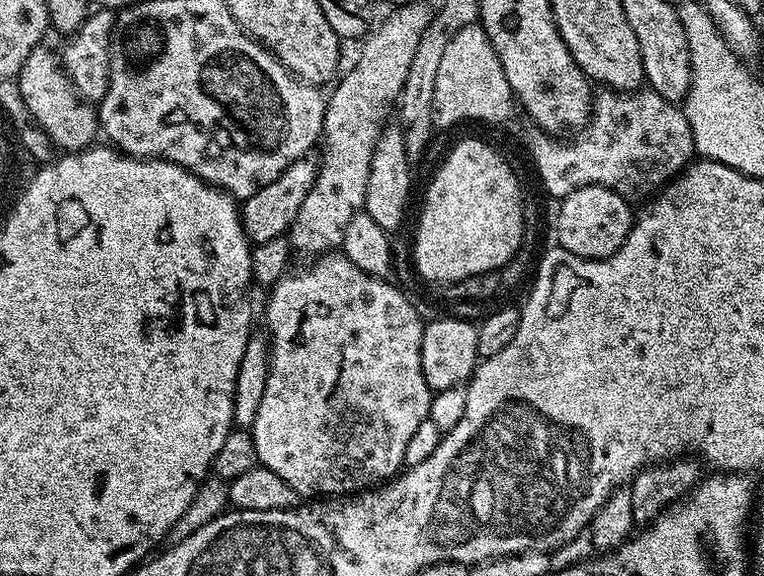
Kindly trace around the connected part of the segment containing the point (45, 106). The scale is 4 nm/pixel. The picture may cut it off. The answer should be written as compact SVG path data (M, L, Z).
M41 46L35 48L30 54L30 58L26 58L26 62L22 66L18 83L22 90L22 98L26 98L26 106L30 106L30 114L34 114L34 118L41 126L48 131L48 136L52 139L53 145L57 149L67 150L69 153L81 151L93 143L92 140L98 136L98 112L91 103L82 102L80 95L76 93L76 87L72 85L72 79L64 72L64 65L52 52L47 52L47 47Z

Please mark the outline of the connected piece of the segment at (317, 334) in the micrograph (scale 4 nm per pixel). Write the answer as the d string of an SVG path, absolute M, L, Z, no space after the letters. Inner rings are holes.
M325 254L309 264L312 264L309 268L300 268L297 272L289 271L281 280L271 285L268 309L264 312L268 319L267 335L270 337L268 377L262 402L259 403L250 431L254 438L259 467L274 470L274 474L278 474L278 478L282 478L282 482L286 482L286 486L293 488L302 498L339 498L393 479L404 468L406 445L409 444L414 430L418 430L418 426L422 426L422 422L428 419L434 393L422 374L422 334L425 321L420 320L415 306L394 285L387 284L387 279L358 270L358 266L354 266L354 262L350 262L342 254Z

